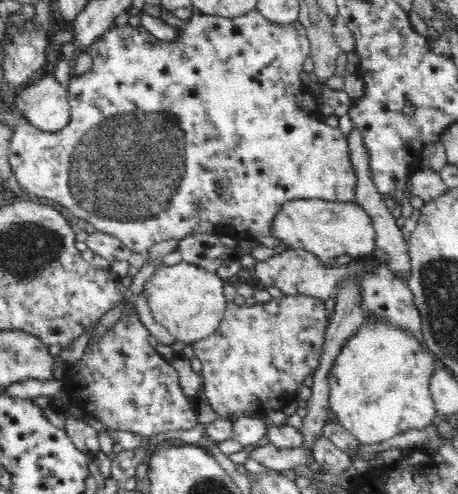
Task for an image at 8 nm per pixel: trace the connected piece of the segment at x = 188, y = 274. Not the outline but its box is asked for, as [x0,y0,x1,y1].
[143,262,226,346]

